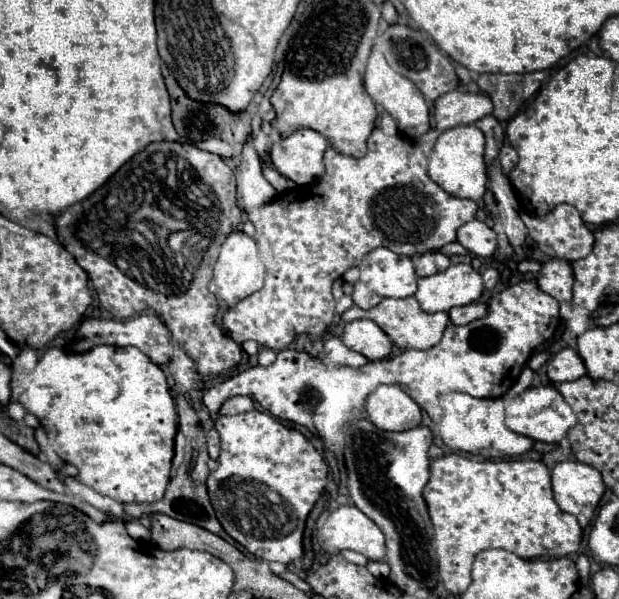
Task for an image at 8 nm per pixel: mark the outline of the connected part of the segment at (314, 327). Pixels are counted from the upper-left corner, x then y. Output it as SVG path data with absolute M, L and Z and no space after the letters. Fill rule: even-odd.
M376 126L376 128L372 130L372 134L368 136L368 150L366 150L366 154L364 154L362 158L346 156L346 154L342 154L336 146L328 144L328 148L326 148L326 152L324 152L324 174L322 174L322 176L318 178L318 182L314 184L314 194L310 194L310 198L298 198L298 200L296 200L296 198L294 198L294 192L284 192L284 194L278 196L278 200L274 200L274 202L270 202L270 204L258 208L254 214L252 214L252 210L248 212L250 222L256 226L254 240L256 240L258 246L260 246L260 258L262 258L262 262L266 264L266 272L268 272L268 274L266 274L266 282L264 282L264 288L262 288L262 290L250 294L248 298L242 298L238 304L230 306L230 308L222 314L222 330L224 330L236 344L242 344L244 340L254 340L254 342L258 342L260 346L266 346L266 348L278 352L278 350L286 348L298 334L320 334L320 332L324 332L324 330L332 324L334 314L336 314L336 302L334 302L334 298L332 298L332 286L334 286L334 282L336 282L350 266L360 264L362 258L364 258L366 254L370 254L372 250L384 246L384 248L388 248L388 250L392 250L392 252L396 252L396 254L408 254L408 256L412 256L412 254L418 254L418 252L426 252L426 250L432 250L432 248L440 248L442 244L456 240L456 238L454 238L456 228L462 226L464 222L468 222L468 220L474 218L474 214L476 214L476 210L478 210L478 204L472 202L472 200L462 200L462 198L454 198L454 196L446 194L438 184L434 184L434 182L426 176L426 164L428 164L428 158L426 158L426 154L424 154L424 150L416 144L416 140L410 140L410 138L406 138L406 136L400 136L400 134L388 136L388 134L384 134L382 128L378 128L378 126Z

